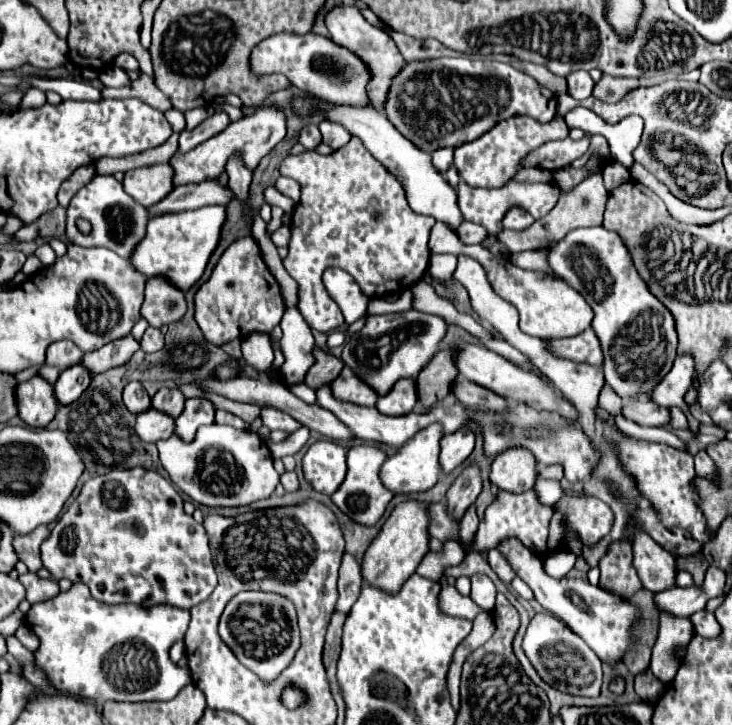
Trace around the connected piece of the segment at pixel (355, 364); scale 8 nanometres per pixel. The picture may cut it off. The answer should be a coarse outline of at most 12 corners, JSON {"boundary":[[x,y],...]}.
{"boundary":[[432,314],[368,316],[342,362],[384,396],[416,378],[446,322]]}

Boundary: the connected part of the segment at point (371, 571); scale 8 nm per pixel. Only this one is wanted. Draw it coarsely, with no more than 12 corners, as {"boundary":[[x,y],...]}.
{"boundary":[[422,502],[398,504],[362,556],[362,582],[396,594],[428,552]]}

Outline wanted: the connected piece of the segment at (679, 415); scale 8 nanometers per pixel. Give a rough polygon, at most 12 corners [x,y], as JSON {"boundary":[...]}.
{"boundary":[[672,406],[672,422],[668,428],[688,428],[686,414],[680,408]]}

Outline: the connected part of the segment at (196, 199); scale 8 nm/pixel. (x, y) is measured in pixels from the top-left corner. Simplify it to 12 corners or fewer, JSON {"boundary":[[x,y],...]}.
{"boundary":[[218,180],[176,186],[152,216],[226,206],[234,194]]}

